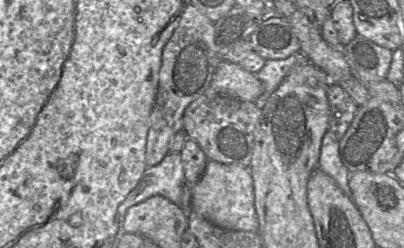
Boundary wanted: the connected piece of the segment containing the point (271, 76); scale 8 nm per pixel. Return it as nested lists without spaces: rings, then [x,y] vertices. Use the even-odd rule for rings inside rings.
[[[292,54],[286,59],[266,60],[263,68],[256,73],[263,84],[263,93],[255,100],[255,105],[263,110],[267,100],[286,78],[292,68],[302,60],[308,60],[303,54]]]

